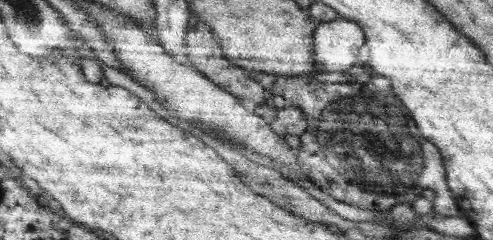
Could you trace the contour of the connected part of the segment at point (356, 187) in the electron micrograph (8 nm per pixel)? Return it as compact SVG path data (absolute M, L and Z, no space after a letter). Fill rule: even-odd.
M256 71L253 75L269 94L283 96L288 106L297 106L304 112L307 128L299 136L302 140L302 146L296 150L299 165L304 175L327 194L359 208L385 210L397 203L417 200L423 196L423 189L429 188L437 194L437 214L461 215L457 198L447 190L446 168L439 150L417 132L411 114L405 110L401 100L393 96L391 88L371 92L365 84L358 82L321 84L312 74L286 76Z

